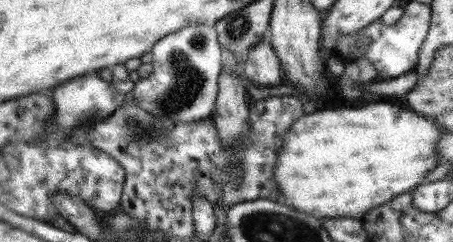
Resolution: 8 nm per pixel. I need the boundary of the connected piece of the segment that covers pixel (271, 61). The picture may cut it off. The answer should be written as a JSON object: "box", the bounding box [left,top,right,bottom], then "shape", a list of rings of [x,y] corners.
{"box":[242,34,282,88],"shape":[[[269,34],[263,35],[263,39],[247,51],[242,66],[244,75],[259,88],[282,85],[279,57],[271,47]]]}

